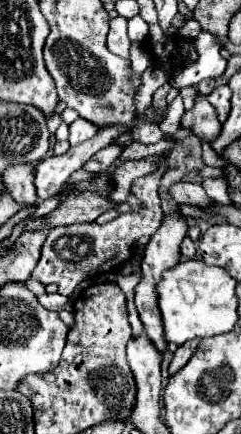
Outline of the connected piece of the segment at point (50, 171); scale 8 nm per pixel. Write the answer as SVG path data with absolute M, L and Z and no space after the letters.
M107 127L105 131L99 129L99 133L77 145L77 147L69 147L67 153L63 155L53 155L53 157L45 157L41 163L35 165L35 187L37 187L37 195L41 201L55 197L63 183L77 171L81 169L99 149L103 149L105 145L111 145L115 137L119 137L121 133L125 133L127 127Z

